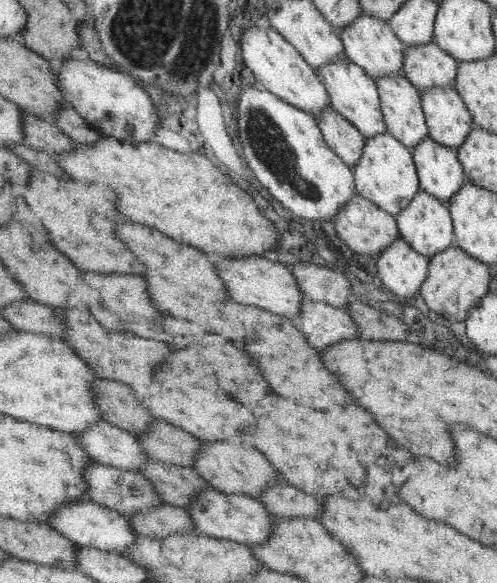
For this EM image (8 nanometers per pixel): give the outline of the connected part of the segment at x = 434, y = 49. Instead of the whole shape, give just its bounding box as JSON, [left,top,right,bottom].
[404,42,458,92]

